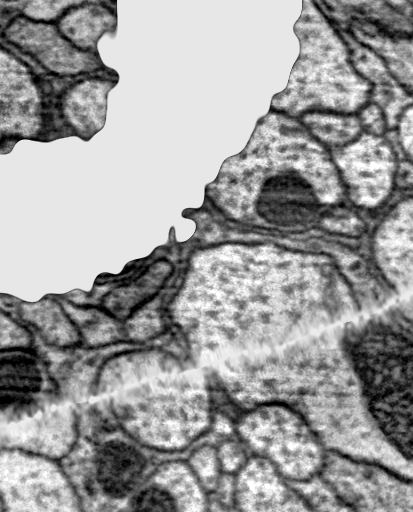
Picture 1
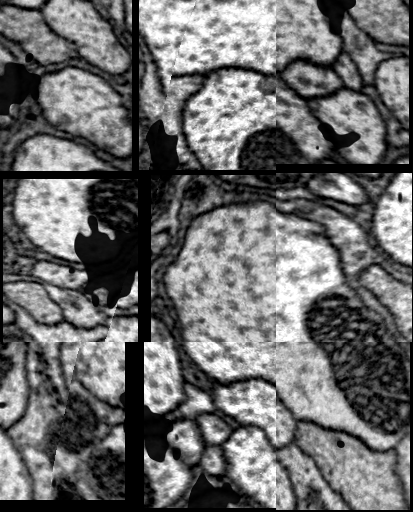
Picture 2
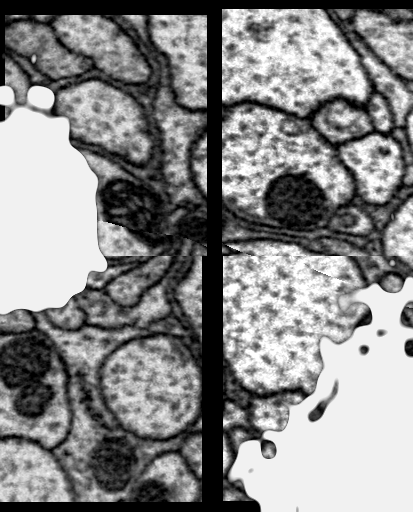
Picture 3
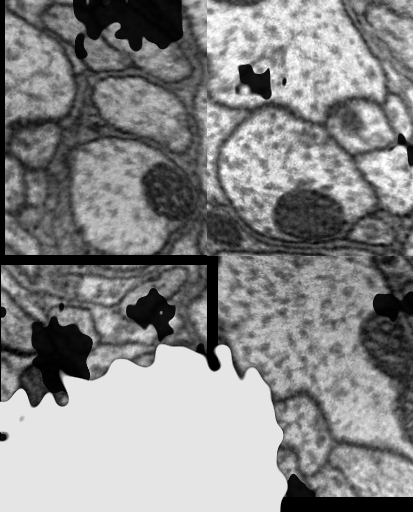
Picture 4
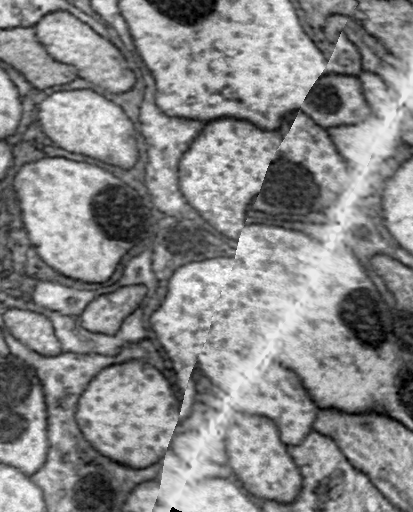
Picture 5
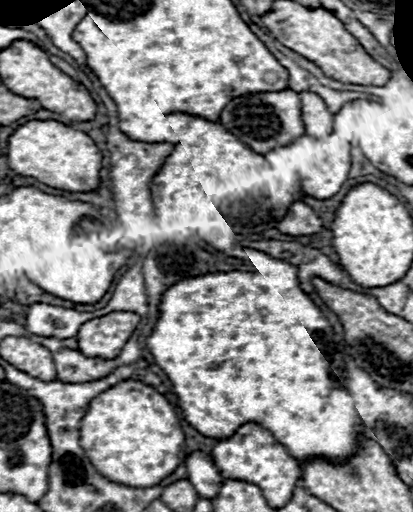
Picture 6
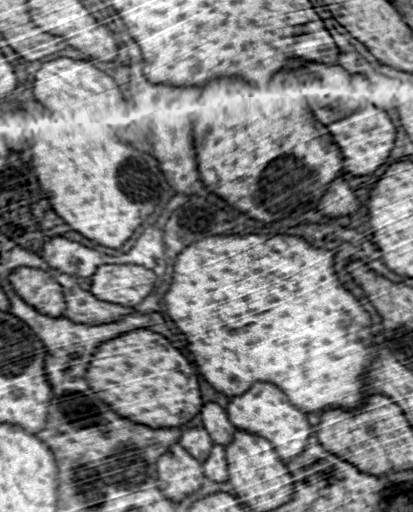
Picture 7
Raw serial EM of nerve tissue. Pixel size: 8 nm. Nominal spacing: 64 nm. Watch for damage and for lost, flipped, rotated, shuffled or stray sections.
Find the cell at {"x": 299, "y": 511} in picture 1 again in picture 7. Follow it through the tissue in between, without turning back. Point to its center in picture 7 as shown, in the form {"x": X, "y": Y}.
{"x": 253, "y": 469}

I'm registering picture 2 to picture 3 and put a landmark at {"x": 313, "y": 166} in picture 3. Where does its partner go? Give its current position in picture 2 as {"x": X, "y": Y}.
{"x": 281, "y": 116}

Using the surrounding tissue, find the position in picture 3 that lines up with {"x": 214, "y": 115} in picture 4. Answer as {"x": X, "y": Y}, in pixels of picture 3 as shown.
{"x": 176, "y": 115}

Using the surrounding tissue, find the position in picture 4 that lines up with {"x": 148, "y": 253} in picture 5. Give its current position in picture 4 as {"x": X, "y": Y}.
{"x": 191, "y": 230}

